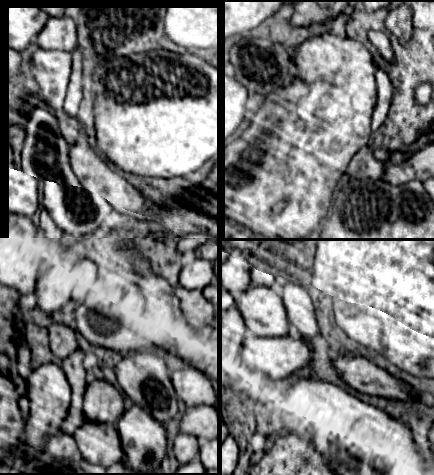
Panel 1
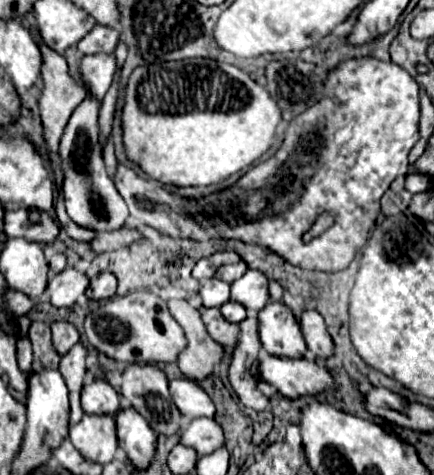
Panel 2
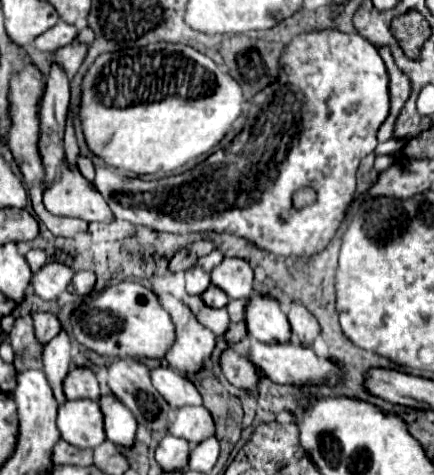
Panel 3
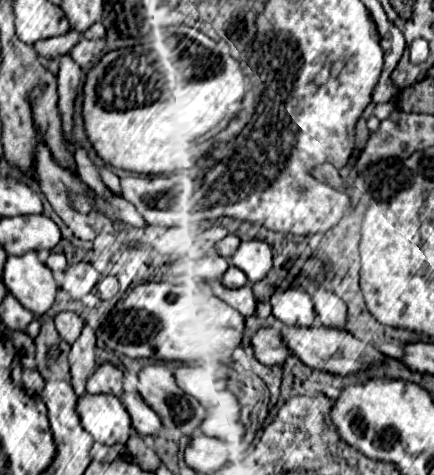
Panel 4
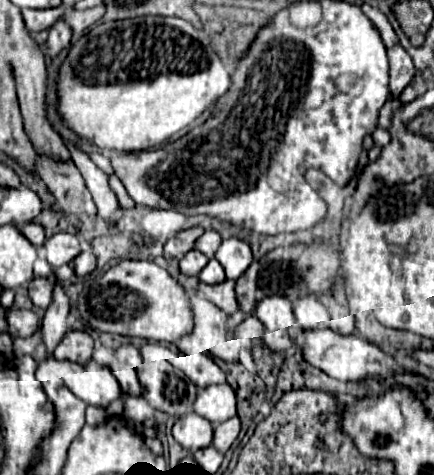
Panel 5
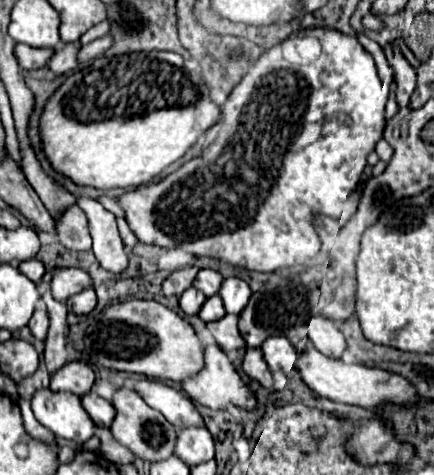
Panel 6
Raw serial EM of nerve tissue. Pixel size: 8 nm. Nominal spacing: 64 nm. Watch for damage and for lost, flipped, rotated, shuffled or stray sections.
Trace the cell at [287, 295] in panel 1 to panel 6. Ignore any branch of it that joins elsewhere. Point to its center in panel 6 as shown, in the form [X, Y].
[325, 334]

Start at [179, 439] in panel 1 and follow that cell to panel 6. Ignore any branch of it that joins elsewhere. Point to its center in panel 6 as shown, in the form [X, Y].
[170, 474]

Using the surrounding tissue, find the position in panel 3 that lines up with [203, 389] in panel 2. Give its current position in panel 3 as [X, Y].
[187, 376]

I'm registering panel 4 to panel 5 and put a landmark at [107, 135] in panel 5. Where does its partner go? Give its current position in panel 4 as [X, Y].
[124, 161]

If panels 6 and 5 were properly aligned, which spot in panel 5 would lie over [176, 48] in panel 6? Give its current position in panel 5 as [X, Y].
[179, 12]

